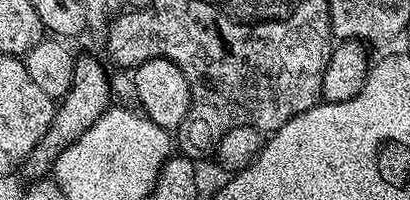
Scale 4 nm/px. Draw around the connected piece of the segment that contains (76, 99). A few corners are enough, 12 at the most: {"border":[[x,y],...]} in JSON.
{"border":[[77,57],[72,87],[22,167],[43,179],[113,98],[96,58]]}

